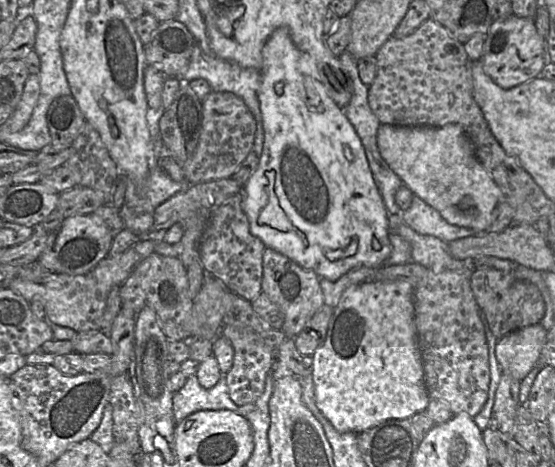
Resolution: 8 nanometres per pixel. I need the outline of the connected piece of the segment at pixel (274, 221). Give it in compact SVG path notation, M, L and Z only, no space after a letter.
M286 27L277 28L264 44L263 62L260 68L262 82L258 94L264 130L264 143L262 153L259 157L258 166L247 183L243 186L242 209L249 221L251 234L260 239L267 248L271 248L285 255L307 270L314 271L320 278L336 281L348 271L358 266L379 268L386 265L386 262L392 252L392 245L389 239L389 213L374 181L364 147L358 134L345 115L344 109L341 109L329 97L322 82L311 76L304 75L299 71L298 61L300 54L301 51L293 43L289 30Z

